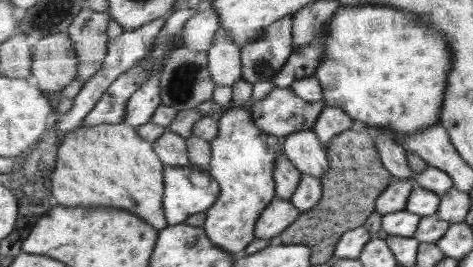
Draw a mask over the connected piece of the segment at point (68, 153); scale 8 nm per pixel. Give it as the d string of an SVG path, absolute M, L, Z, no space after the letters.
M120 124L81 125L64 135L51 174L51 191L66 206L108 206L130 208L146 218L159 232L168 226L163 210L163 168L153 142L142 138L135 127Z

